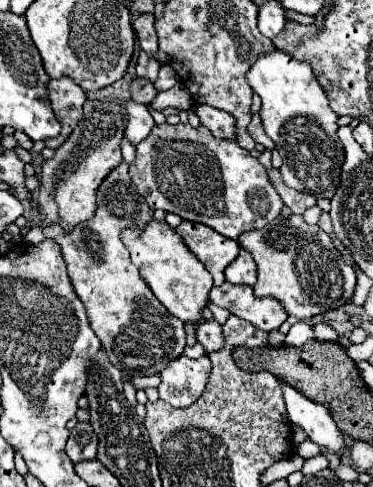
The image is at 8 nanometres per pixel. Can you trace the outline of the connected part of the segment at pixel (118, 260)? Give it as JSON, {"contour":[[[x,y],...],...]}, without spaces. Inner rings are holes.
{"contour":[[[121,163],[103,179],[97,189],[97,211],[89,221],[73,227],[69,233],[61,231],[61,223],[57,221],[47,225],[43,233],[61,245],[73,289],[83,301],[91,329],[101,339],[109,361],[127,375],[153,375],[183,355],[185,329],[183,323],[171,317],[161,301],[155,299],[147,281],[131,263],[129,249],[121,241],[121,233],[127,227],[143,229],[153,221],[153,211],[135,189],[128,169],[127,163]]]}

